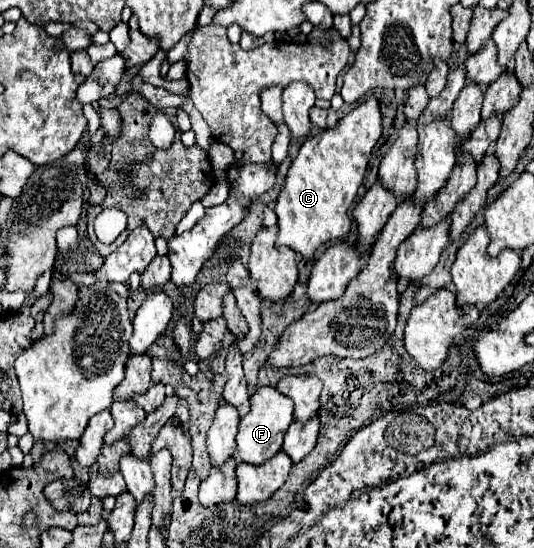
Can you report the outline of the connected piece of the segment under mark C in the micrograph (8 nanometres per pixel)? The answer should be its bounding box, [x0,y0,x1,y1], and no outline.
[275,97,379,259]

